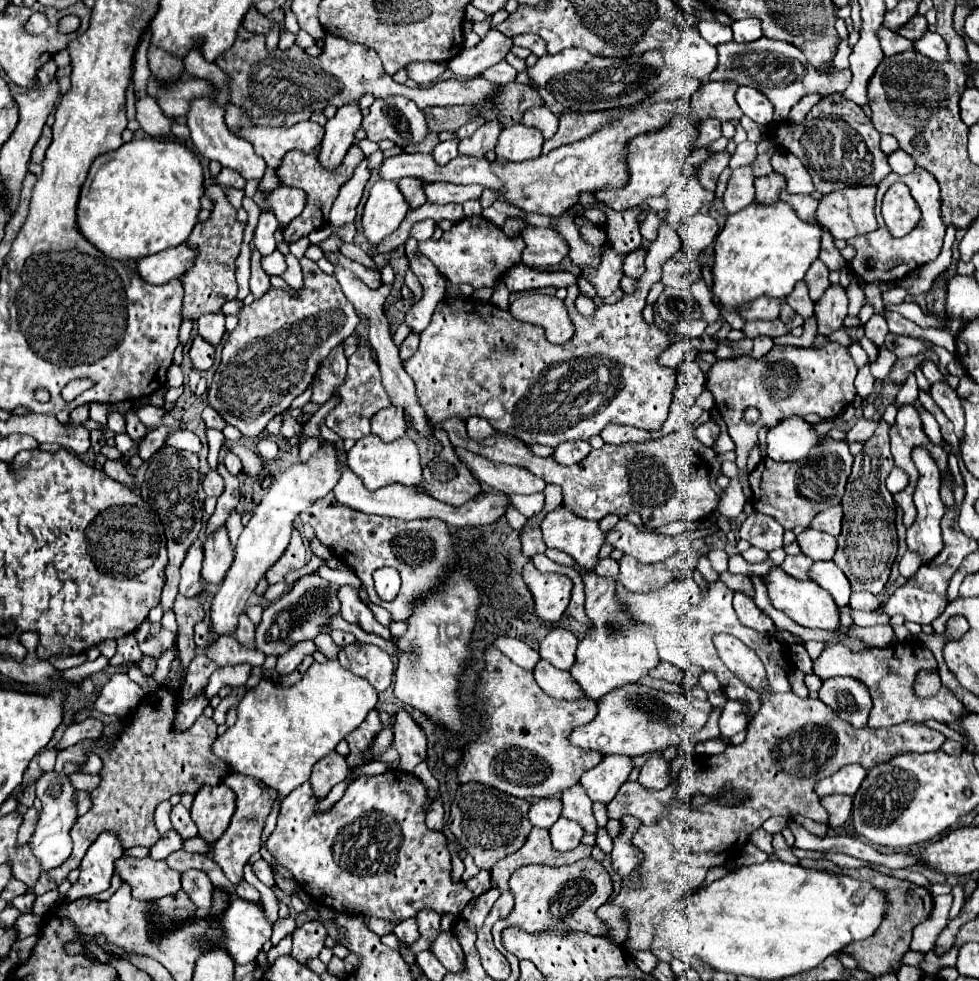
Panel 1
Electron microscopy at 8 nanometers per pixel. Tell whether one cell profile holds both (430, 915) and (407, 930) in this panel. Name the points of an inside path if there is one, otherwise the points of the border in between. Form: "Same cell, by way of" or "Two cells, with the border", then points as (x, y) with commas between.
Two cells, with the border (412, 945), (420, 938), (420, 932), (415, 917)

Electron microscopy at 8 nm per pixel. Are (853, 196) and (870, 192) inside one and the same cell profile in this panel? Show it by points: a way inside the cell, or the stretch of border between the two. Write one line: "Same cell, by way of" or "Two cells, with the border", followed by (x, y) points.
Same cell, by way of (862, 197)

